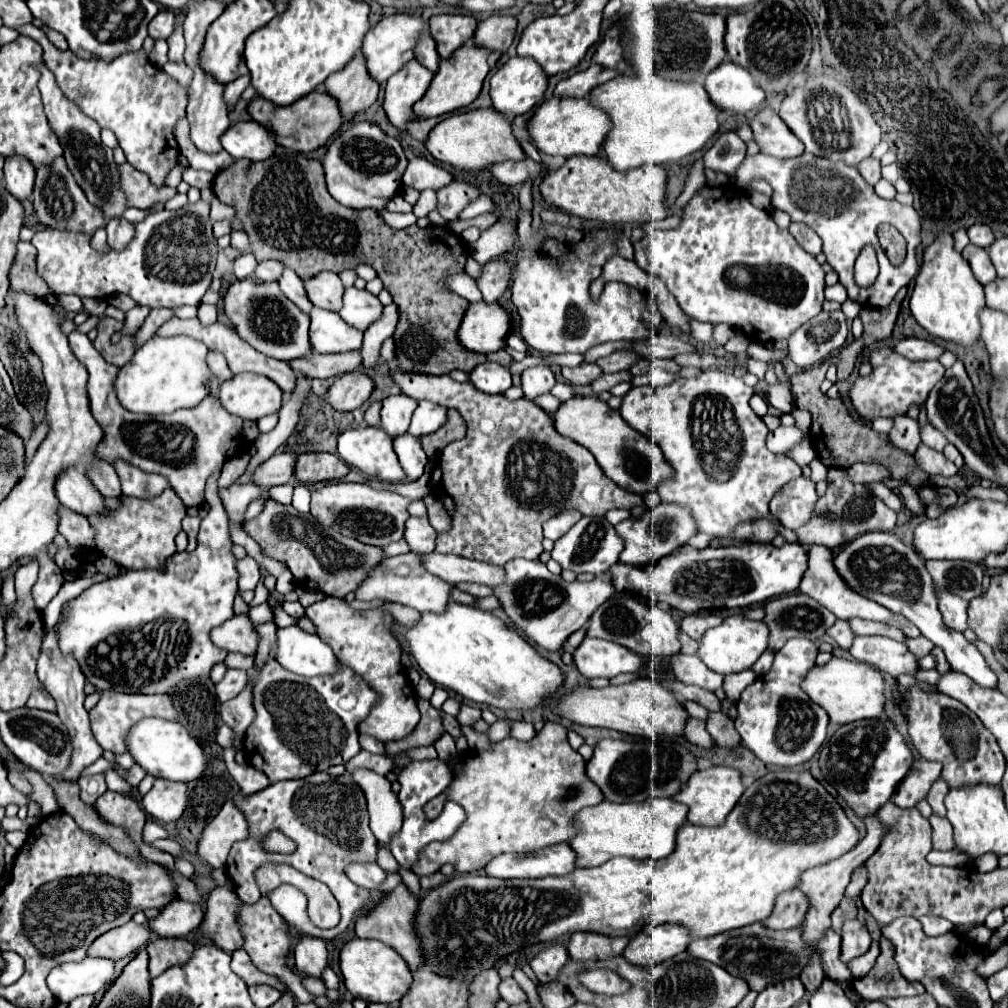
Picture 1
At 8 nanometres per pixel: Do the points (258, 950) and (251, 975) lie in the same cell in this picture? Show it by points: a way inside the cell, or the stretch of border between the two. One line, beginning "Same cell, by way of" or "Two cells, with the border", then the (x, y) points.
Two cells, with the border (243, 947), (243, 950), (247, 952), (253, 966), (257, 970), (278, 978), (287, 987), (288, 991)

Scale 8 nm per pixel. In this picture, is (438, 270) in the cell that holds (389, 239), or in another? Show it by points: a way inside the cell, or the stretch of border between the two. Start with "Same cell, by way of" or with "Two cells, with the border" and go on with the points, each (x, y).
Same cell, by way of (415, 278)

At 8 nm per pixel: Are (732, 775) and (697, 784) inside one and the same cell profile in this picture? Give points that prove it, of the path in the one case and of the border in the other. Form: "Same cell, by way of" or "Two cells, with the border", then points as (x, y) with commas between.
Same cell, by way of (734, 782)

